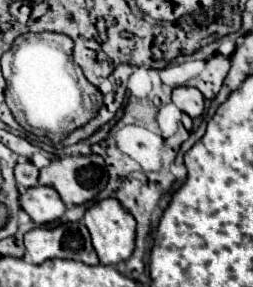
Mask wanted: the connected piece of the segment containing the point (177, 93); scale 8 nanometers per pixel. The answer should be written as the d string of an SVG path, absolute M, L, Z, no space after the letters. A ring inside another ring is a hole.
M176 87L172 91L172 103L192 119L204 111L204 95L194 87Z

